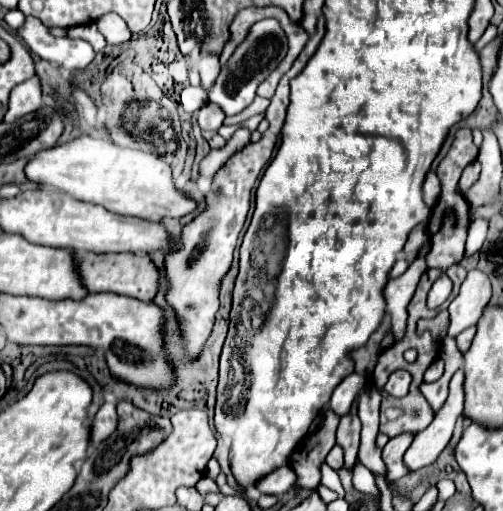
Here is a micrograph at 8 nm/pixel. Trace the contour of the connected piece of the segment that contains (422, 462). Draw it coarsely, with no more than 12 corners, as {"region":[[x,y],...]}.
{"region":[[458,369],[442,411],[414,437],[404,465],[422,469],[434,463],[450,441],[464,411]]}

